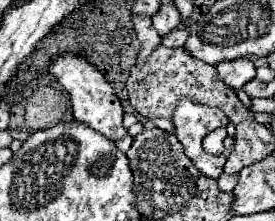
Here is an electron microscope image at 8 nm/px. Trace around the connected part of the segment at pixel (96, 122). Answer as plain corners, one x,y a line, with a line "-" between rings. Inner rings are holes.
76,55
58,57
52,63
50,73
68,91
76,121
80,121
80,123
96,129
98,133
102,133
104,137
108,137
112,141
120,141
120,139
124,139
128,135
128,131
122,127
122,115
124,115
124,111
122,111
120,99
114,95
112,87
106,83
106,79
102,77
102,73
94,65
90,65
84,57
76,57

